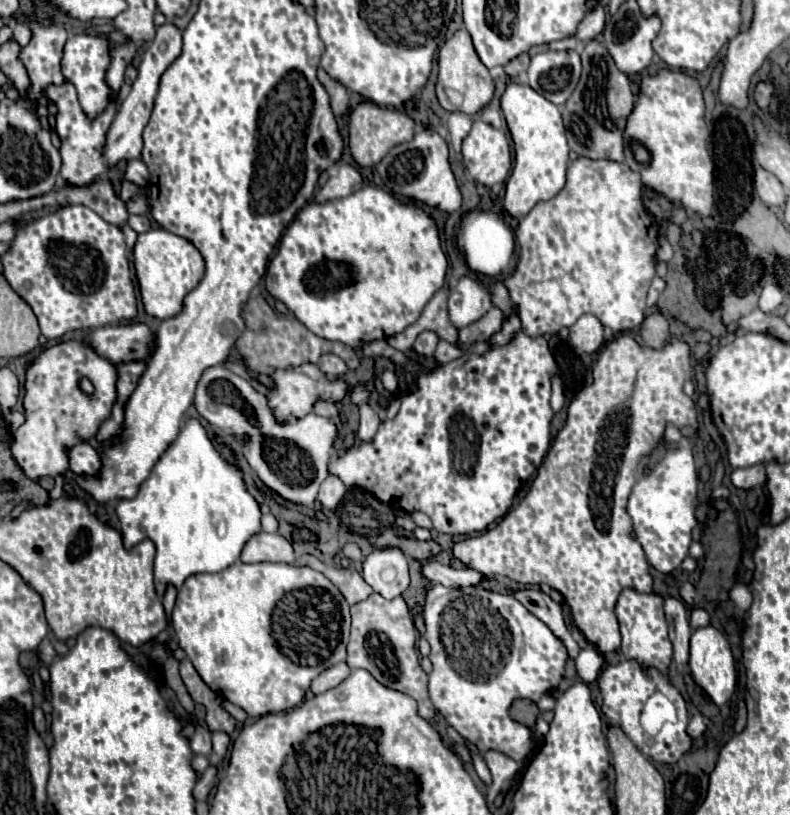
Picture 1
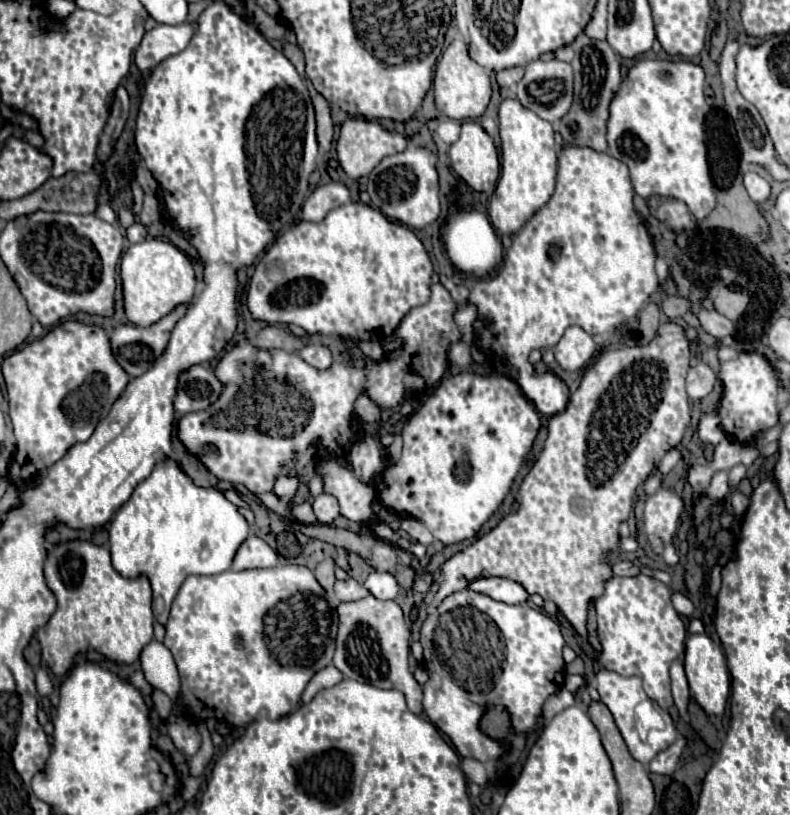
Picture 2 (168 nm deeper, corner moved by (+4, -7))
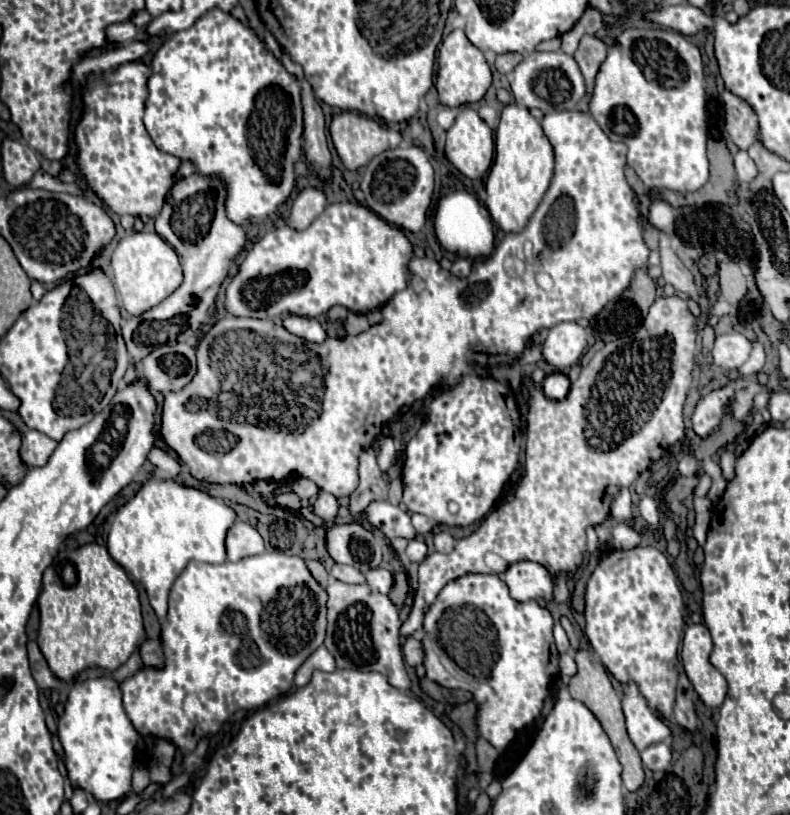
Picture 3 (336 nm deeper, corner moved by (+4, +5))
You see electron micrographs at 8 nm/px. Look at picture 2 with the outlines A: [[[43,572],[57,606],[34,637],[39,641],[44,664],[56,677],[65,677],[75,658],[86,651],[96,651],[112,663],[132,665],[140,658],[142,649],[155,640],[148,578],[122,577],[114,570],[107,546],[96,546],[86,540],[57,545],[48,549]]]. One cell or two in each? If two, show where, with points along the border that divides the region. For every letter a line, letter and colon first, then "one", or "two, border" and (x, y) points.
A: one

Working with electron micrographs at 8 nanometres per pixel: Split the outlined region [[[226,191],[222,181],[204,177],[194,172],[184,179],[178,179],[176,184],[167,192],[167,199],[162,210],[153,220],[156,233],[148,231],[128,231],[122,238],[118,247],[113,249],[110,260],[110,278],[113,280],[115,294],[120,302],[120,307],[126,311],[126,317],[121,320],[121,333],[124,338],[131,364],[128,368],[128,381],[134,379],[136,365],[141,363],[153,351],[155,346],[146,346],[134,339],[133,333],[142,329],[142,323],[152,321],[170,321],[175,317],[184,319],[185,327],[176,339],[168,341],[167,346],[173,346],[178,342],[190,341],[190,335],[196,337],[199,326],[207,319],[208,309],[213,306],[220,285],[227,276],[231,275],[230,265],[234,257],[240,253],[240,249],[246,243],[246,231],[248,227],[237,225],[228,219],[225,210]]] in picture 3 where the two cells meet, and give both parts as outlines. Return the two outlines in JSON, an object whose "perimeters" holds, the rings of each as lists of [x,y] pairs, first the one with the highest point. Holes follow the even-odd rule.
{"perimeters":[[[[194,172],[184,179],[178,179],[167,192],[167,199],[162,210],[153,220],[156,233],[170,243],[180,256],[183,268],[183,282],[180,287],[160,302],[155,308],[149,309],[140,316],[126,316],[121,320],[121,333],[124,338],[131,364],[128,368],[128,381],[134,379],[136,365],[141,363],[153,351],[155,346],[146,346],[134,339],[133,333],[142,329],[142,323],[152,321],[170,321],[175,317],[184,319],[185,327],[176,339],[168,341],[167,346],[178,342],[190,341],[190,335],[196,337],[199,326],[207,319],[208,309],[213,306],[220,285],[231,275],[230,265],[234,257],[246,243],[248,227],[237,225],[228,219],[225,210],[226,191],[222,181],[204,177]]],[[[128,231],[110,260],[110,278],[120,307],[128,316],[140,316],[172,295],[183,282],[183,268],[178,252],[158,233]]]]}

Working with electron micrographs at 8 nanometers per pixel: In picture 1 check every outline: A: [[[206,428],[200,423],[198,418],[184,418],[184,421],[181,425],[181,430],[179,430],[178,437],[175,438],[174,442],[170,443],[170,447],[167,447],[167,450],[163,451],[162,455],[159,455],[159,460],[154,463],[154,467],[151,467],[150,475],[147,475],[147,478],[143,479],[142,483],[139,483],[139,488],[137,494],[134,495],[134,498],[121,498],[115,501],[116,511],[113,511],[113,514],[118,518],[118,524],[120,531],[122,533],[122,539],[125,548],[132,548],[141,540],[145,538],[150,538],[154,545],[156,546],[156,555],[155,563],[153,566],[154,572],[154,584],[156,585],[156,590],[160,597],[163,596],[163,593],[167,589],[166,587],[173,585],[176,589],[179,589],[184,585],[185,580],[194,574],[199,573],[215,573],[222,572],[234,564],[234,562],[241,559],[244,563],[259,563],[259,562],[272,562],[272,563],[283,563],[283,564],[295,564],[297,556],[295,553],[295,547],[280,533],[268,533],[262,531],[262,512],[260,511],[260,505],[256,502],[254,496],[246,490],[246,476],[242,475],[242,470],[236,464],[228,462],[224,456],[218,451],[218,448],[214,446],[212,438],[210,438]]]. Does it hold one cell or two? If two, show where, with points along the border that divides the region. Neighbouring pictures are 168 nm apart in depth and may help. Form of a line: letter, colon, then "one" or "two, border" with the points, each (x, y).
A: two, border (261, 531), (258, 531), (243, 546), (240, 553), (241, 558)

